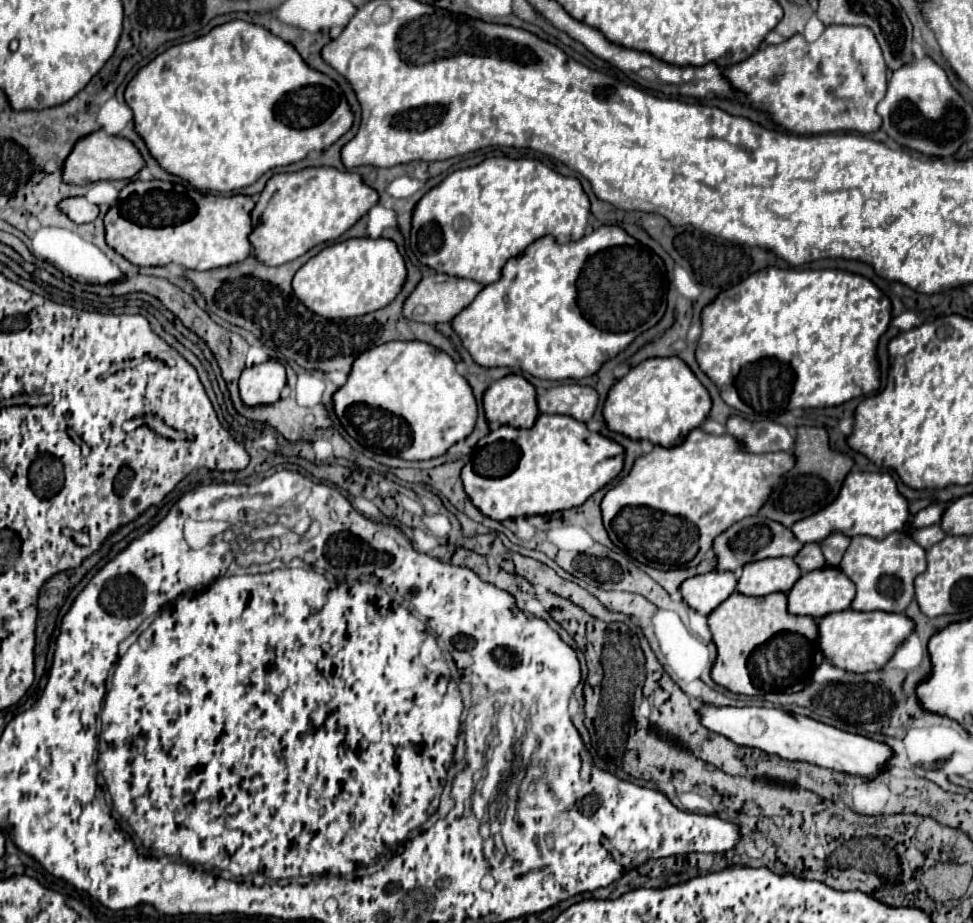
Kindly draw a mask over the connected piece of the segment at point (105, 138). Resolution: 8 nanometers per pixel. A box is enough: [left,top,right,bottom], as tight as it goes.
[63,130,145,184]

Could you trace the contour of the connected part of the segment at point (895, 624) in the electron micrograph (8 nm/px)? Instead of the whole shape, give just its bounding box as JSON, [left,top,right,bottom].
[819,610,915,672]

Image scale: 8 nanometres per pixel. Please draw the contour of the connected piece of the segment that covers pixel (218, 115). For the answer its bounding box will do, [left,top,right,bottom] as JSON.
[125,20,355,192]

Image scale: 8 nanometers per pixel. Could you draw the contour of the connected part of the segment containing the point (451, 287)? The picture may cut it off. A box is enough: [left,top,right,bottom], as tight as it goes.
[403,274,485,324]

